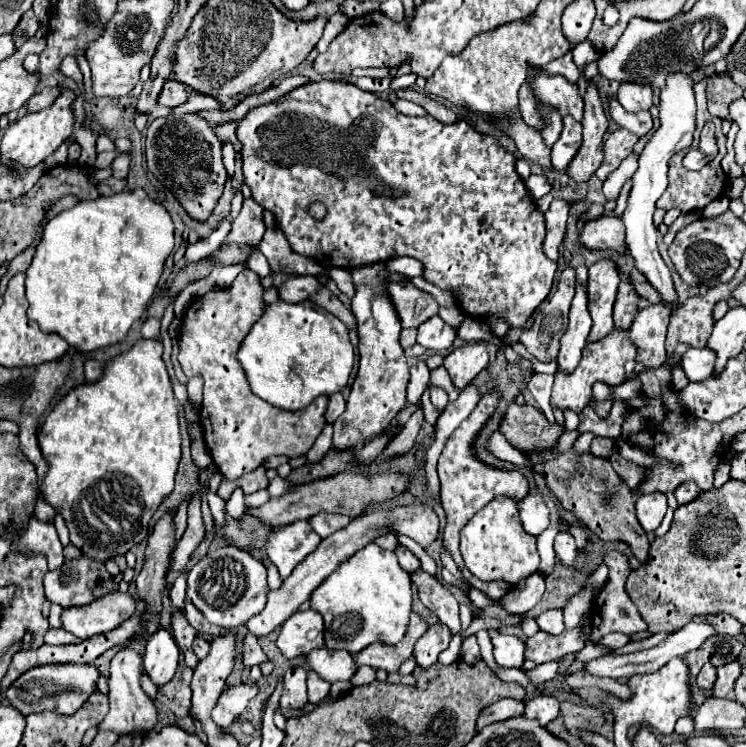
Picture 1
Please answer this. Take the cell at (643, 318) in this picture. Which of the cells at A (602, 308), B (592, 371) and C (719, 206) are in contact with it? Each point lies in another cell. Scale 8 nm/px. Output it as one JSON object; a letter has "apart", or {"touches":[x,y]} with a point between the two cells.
{"A":"apart","B":{"touches":[634,343]},"C":"apart"}

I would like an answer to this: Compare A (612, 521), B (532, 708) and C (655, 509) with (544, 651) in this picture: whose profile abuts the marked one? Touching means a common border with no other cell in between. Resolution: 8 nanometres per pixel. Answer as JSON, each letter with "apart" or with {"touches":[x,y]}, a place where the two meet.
{"A":"apart","B":"apart","C":"apart"}

